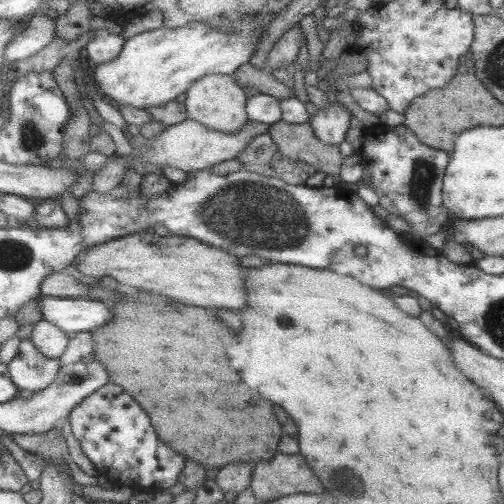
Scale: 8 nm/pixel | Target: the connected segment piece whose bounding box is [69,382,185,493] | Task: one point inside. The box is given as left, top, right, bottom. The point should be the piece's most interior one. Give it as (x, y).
(113, 432)

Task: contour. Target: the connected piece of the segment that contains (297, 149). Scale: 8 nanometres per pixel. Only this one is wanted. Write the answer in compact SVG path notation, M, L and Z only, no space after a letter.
M280 118L269 125L267 133L284 157L310 164L331 177L340 173L343 156L338 145L325 144L315 138L308 122L288 123Z

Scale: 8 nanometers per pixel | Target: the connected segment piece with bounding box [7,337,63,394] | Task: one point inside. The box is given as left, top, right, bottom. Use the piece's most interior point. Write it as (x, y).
(32, 371)

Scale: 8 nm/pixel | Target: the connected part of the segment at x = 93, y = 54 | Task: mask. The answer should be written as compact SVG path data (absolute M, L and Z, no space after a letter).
M91 28L93 38L85 46L85 57L89 65L105 64L117 58L117 54L123 50L123 38L117 34L109 34L104 28Z

